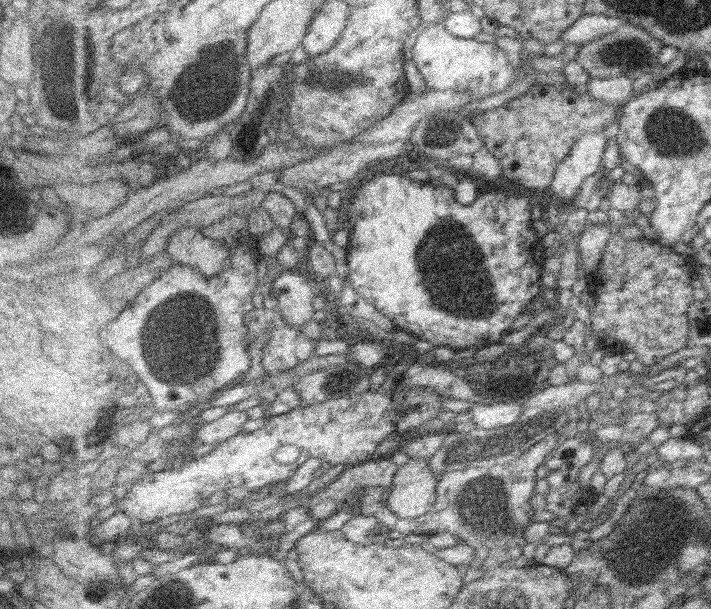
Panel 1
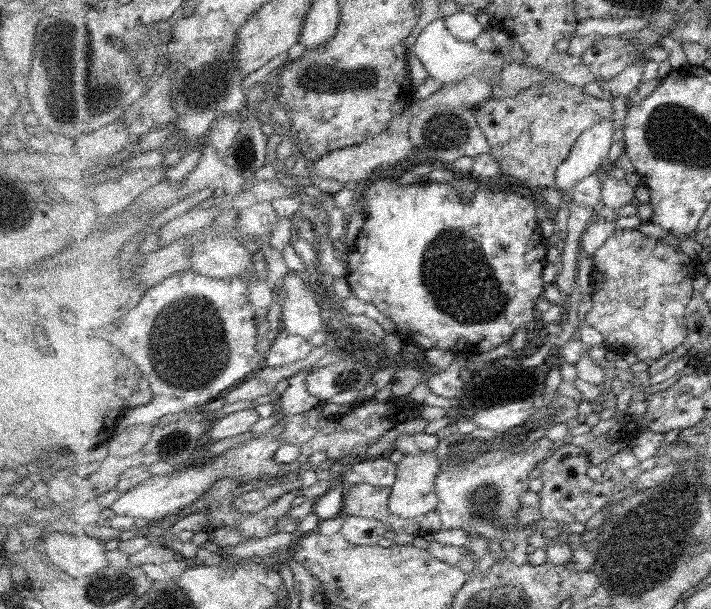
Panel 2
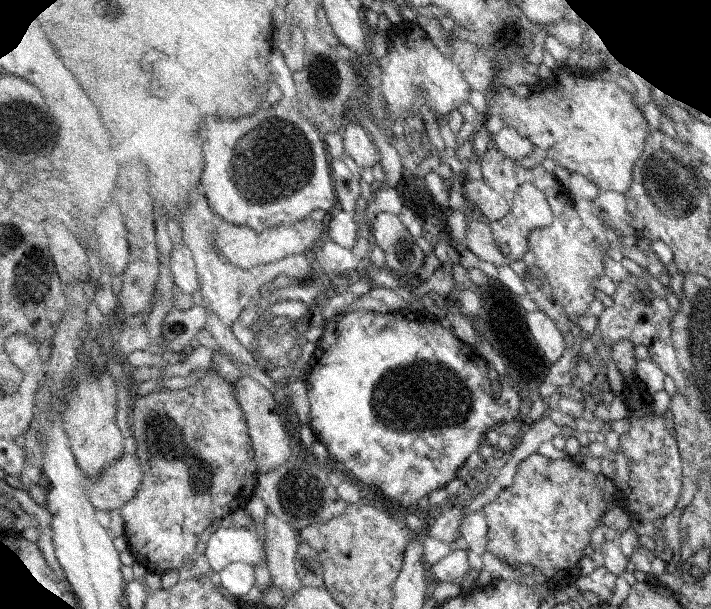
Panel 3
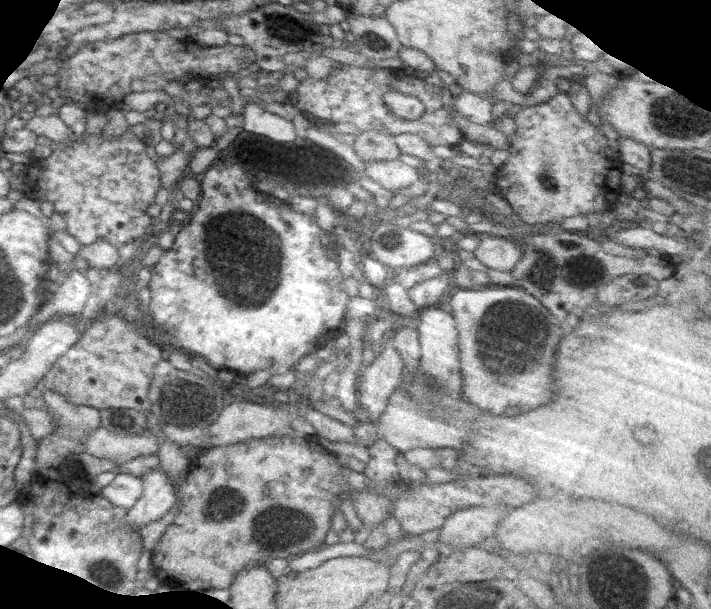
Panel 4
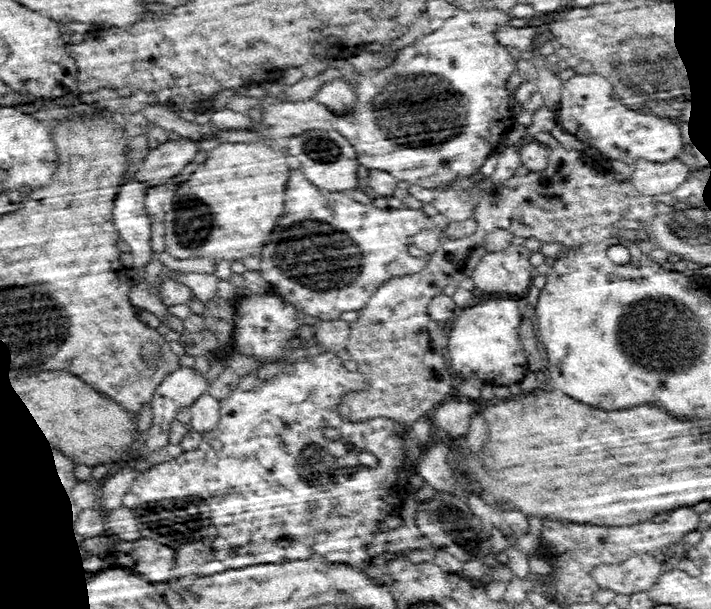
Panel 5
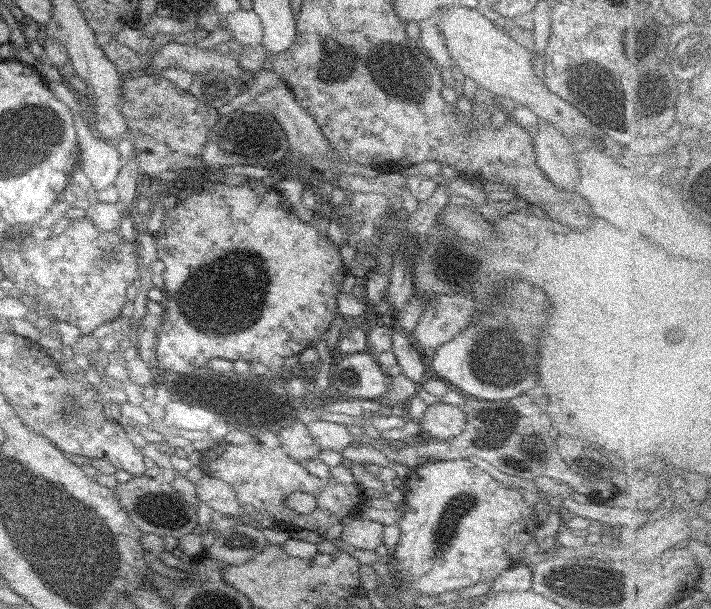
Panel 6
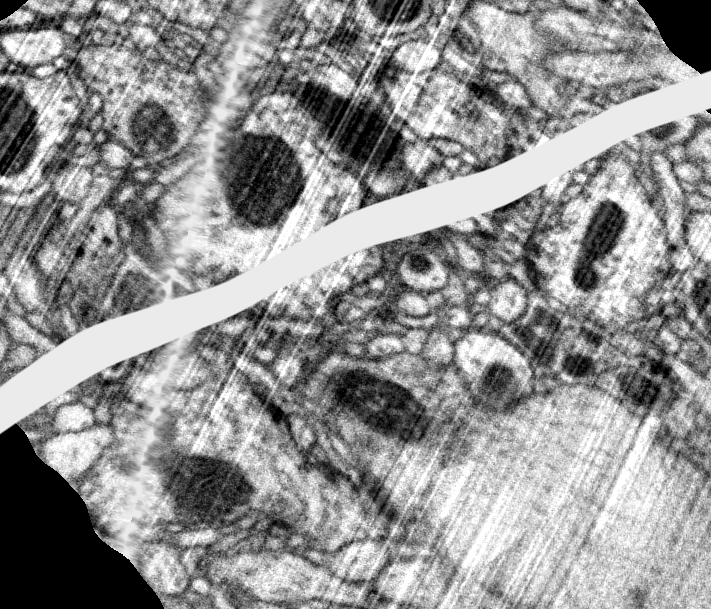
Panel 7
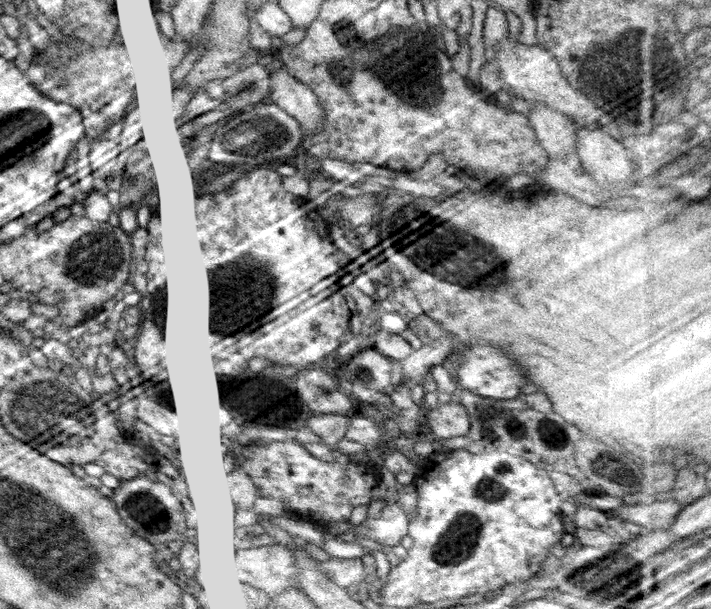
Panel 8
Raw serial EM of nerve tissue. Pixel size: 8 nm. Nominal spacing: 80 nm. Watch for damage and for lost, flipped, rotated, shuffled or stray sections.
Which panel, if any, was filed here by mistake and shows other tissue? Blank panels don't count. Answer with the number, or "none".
5

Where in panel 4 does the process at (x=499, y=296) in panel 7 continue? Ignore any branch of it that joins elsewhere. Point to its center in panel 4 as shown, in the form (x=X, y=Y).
(x=497, y=252)

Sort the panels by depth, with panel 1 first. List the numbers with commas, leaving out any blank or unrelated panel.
1, 2, 3, 4, 6, 7, 8

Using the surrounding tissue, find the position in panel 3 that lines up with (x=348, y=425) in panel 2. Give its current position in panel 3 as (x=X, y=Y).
(x=434, y=213)

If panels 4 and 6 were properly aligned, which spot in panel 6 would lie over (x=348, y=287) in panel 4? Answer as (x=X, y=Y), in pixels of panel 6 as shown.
(x=339, y=316)

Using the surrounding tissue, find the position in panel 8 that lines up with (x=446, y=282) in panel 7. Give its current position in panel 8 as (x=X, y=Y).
(x=397, y=382)

